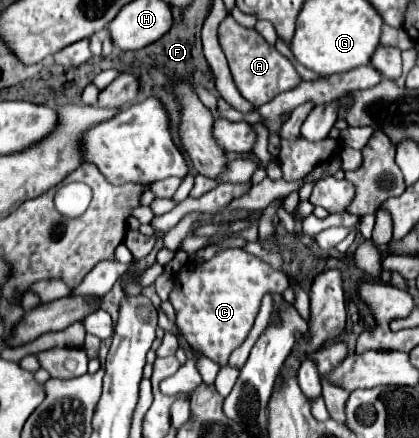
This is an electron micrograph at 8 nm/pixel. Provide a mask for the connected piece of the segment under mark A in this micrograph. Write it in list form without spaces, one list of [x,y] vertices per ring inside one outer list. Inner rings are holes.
[[[226,16],[220,26],[218,26],[218,40],[220,46],[228,58],[236,88],[240,90],[240,94],[252,102],[256,108],[264,104],[264,100],[272,100],[274,96],[296,88],[302,78],[296,72],[294,64],[284,58],[274,46],[270,46],[254,28],[244,28],[240,26],[232,16]]]

